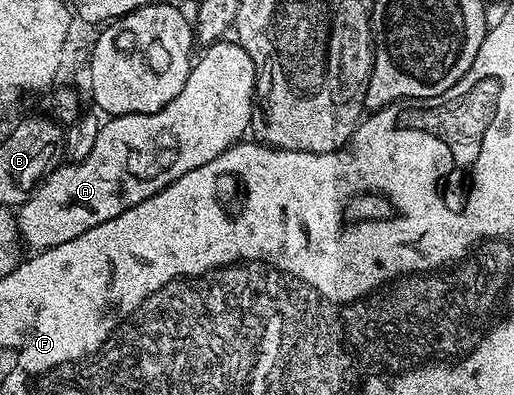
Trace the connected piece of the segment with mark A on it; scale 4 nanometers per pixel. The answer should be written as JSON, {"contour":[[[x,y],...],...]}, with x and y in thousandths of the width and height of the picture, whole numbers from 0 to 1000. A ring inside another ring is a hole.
{"contour":[[[432,101],[426,106],[414,109],[412,116],[397,119],[389,129],[393,137],[385,142],[381,139],[379,154],[370,165],[368,172],[368,190],[364,192],[364,213],[356,213],[356,233],[348,233],[348,243],[340,243],[340,253],[333,253],[333,263],[325,263],[315,278],[309,284],[302,284],[300,289],[232,289],[220,296],[214,296],[212,301],[206,301],[208,306],[204,314],[202,309],[191,322],[191,332],[185,349],[185,367],[181,375],[177,375],[177,385],[169,390],[169,395],[163,400],[158,410],[148,413],[125,413],[119,418],[113,418],[111,425],[107,425],[103,433],[97,433],[89,451],[62,484],[62,491],[45,511],[45,516],[39,519],[39,527],[33,537],[33,554],[35,554],[35,590],[39,592],[39,600],[47,608],[47,615],[56,625],[56,620],[64,623],[62,630],[68,633],[82,633],[82,630],[95,630],[99,625],[113,623],[115,618],[128,615],[130,608],[142,608],[150,597],[158,595],[161,587],[173,585],[177,577],[189,575],[193,567],[204,565],[208,557],[222,554],[224,547],[232,547],[239,537],[247,537],[247,527],[263,527],[263,516],[278,516],[278,506],[286,506],[294,496],[302,496],[307,491],[309,484],[313,484],[317,476],[325,476],[331,471],[340,456],[348,456],[354,451],[358,441],[364,435],[372,435],[379,425],[395,425],[395,415],[403,415],[411,405],[418,405],[424,395],[428,395],[434,382],[438,382],[440,375],[446,370],[451,370],[457,359],[467,359],[471,352],[479,347],[477,327],[486,327],[488,311],[494,306],[496,299],[496,230],[500,225],[500,167],[492,154],[488,152],[488,142],[482,132],[479,132],[477,124],[471,122],[471,116],[463,116],[459,104],[453,101]]]}

